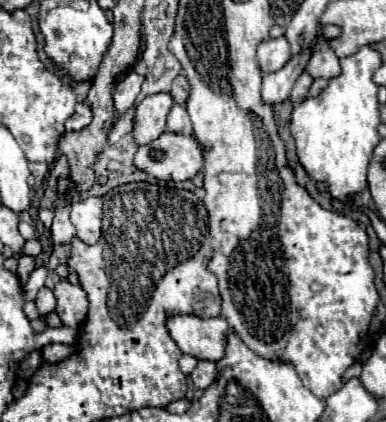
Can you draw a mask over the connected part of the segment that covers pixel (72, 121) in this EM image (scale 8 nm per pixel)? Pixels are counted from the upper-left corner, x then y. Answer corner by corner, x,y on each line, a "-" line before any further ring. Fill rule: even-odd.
87,102
77,104
73,116
65,122
65,132
73,132
73,130
81,130
91,122
91,110
87,106

